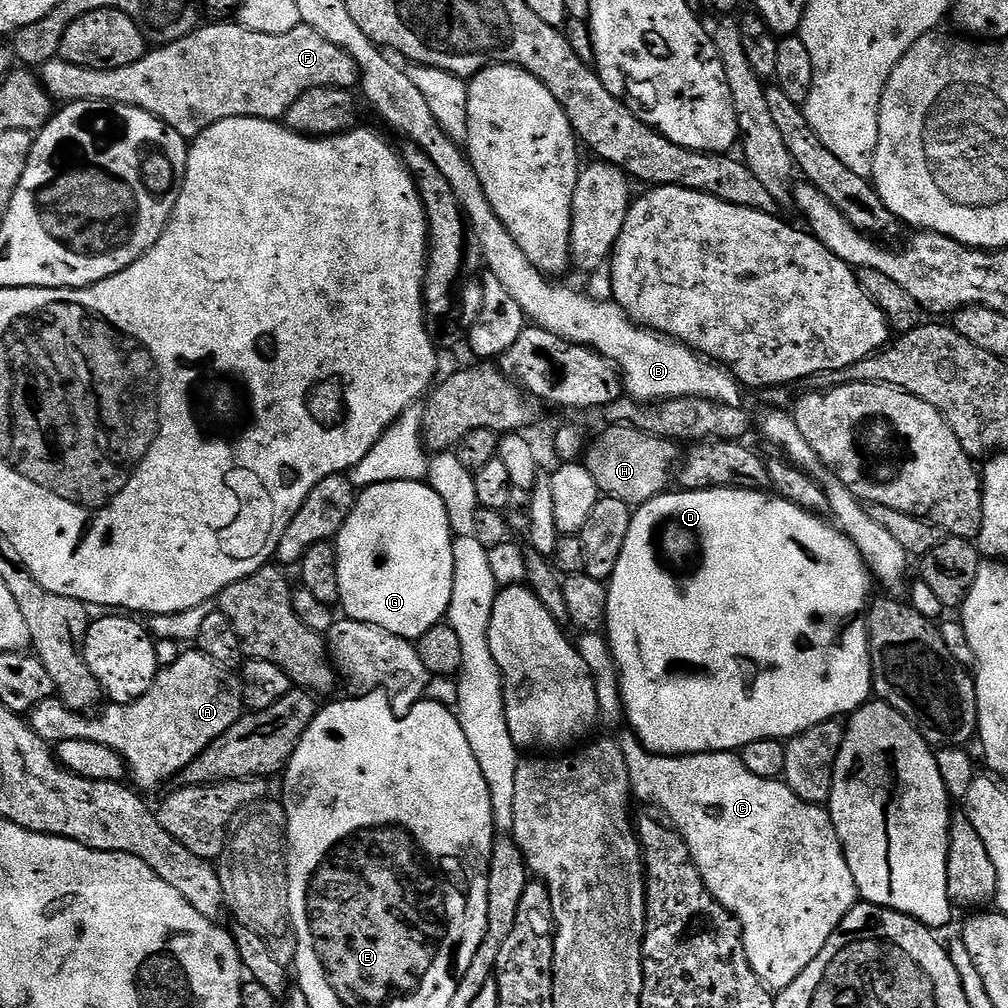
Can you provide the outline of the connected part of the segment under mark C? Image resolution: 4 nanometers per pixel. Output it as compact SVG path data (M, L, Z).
M624 730L624 733L618 736L618 743L626 758L628 787L631 795L635 799L637 796L644 804L653 804L654 807L661 808L665 812L663 815L670 821L671 827L675 828L680 837L684 839L692 855L692 861L698 866L698 874L702 874L702 882L706 886L706 890L710 890L710 894L714 894L716 901L725 910L731 912L740 923L746 958L750 962L754 974L758 974L758 978L770 990L790 986L790 982L794 982L794 978L798 978L798 974L802 974L802 970L806 970L806 966L810 966L810 962L814 962L814 958L818 958L818 954L822 954L822 946L826 946L826 942L830 942L830 934L834 934L834 930L838 930L842 918L846 918L846 914L850 914L850 910L858 903L854 874L850 874L850 866L846 862L842 842L834 830L834 822L827 807L802 802L802 798L798 798L798 794L794 794L794 790L790 790L783 779L754 778L754 774L750 774L750 770L746 770L746 766L742 766L739 755L731 752L699 752L693 756L658 756L654 752L647 752L640 745L639 738L628 730Z

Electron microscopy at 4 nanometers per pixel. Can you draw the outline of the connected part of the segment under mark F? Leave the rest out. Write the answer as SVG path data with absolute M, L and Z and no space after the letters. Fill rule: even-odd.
M212 22L197 27L186 38L173 44L162 44L145 52L138 62L114 70L90 70L86 66L74 66L74 62L62 59L47 60L39 65L40 85L52 97L53 101L73 104L74 102L110 102L122 106L134 106L154 114L170 130L178 130L185 138L200 136L214 122L226 118L262 118L263 120L283 121L284 116L306 94L306 90L315 88L357 87L360 67L334 42L322 38L318 30L298 27L286 34L258 34L246 30L239 22Z

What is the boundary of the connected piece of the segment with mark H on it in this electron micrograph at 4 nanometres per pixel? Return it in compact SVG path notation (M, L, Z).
M613 424L596 441L587 445L582 463L588 467L594 482L598 482L601 493L618 498L630 506L650 502L656 496L669 491L668 479L673 479L678 464L677 445L630 426Z

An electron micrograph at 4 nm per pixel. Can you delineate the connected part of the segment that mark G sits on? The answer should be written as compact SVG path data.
M407 480L406 482L382 482L363 489L356 497L354 510L350 510L350 518L342 526L342 530L336 535L336 557L338 558L338 586L340 587L340 604L345 608L347 619L358 622L370 622L374 626L382 626L382 630L390 630L390 634L398 634L410 641L417 641L426 630L441 623L448 615L450 606L450 594L454 590L454 543L450 518L446 514L446 506L442 506L442 498L428 483L423 480Z

